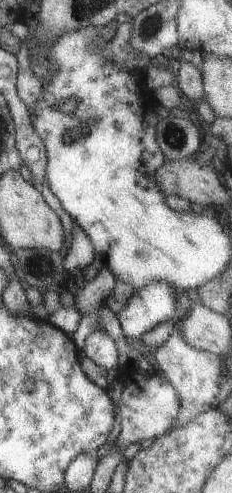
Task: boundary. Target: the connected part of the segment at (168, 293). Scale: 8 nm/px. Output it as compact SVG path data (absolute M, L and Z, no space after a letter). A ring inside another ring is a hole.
M150 282L135 289L117 315L123 336L136 340L156 324L168 318L175 320L178 313L174 304L176 292L170 283Z

